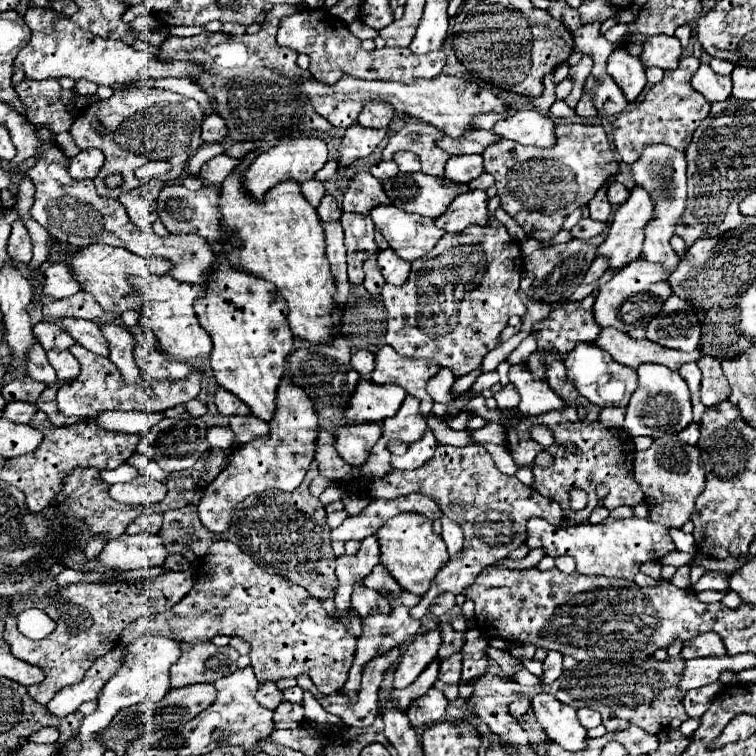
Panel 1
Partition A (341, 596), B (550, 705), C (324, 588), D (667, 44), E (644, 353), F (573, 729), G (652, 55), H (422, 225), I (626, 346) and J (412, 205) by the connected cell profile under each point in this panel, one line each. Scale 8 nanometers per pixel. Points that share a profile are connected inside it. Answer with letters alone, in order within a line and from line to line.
A
B F
C
D G
E I
H
J

